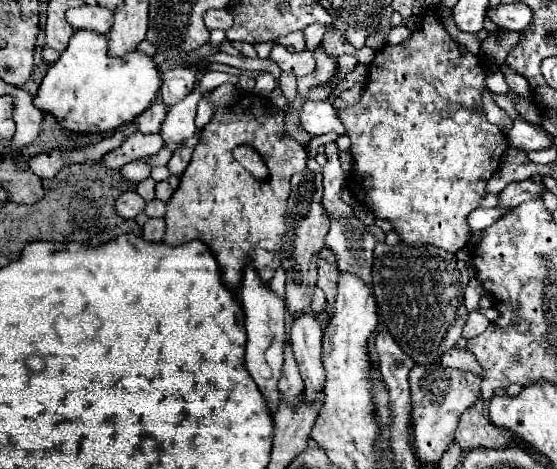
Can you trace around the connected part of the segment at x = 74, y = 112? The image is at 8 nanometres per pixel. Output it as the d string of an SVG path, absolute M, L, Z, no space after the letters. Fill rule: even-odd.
M76 30L66 52L50 66L34 104L58 118L72 132L112 132L140 116L160 94L160 70L152 56L132 50L122 58L108 54L106 36Z

